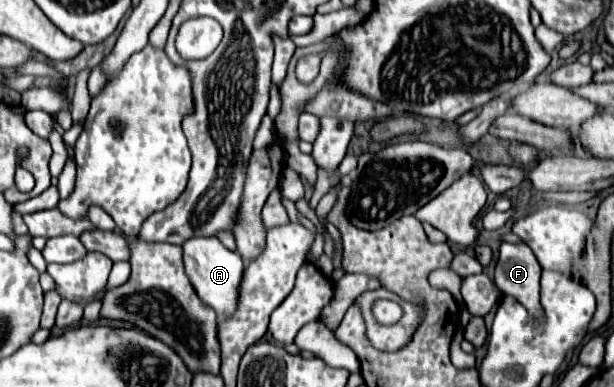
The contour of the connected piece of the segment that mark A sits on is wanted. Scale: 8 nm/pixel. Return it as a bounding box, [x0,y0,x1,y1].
[182,238,244,320]

